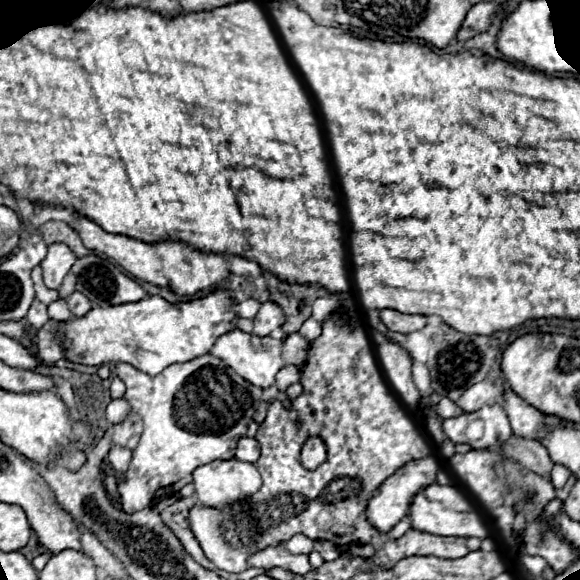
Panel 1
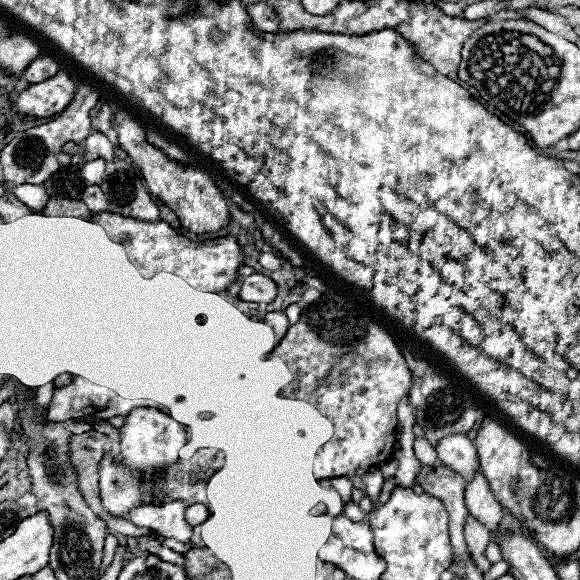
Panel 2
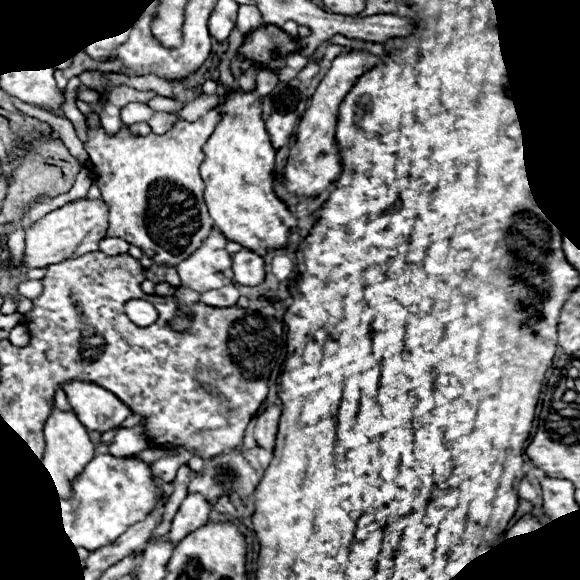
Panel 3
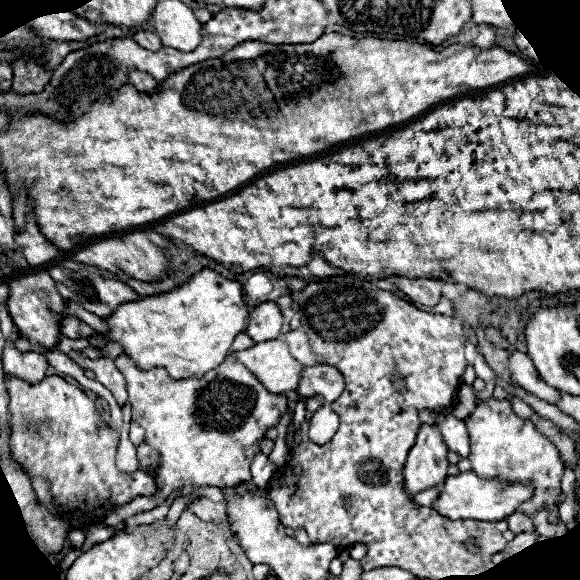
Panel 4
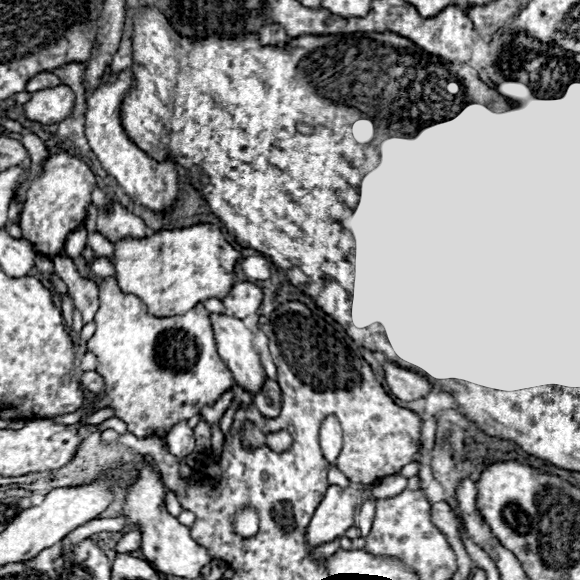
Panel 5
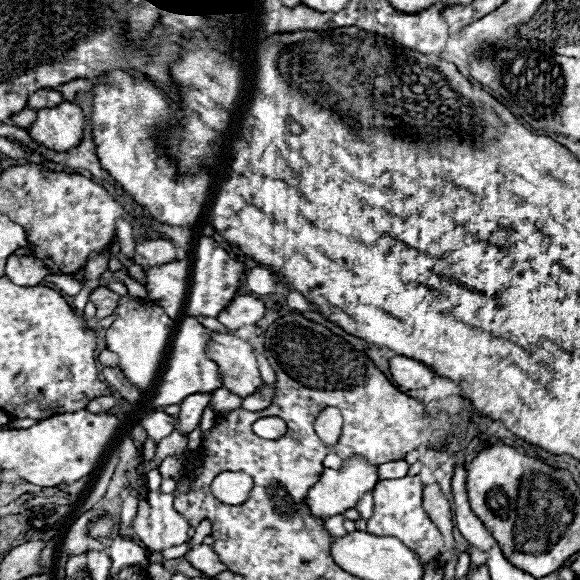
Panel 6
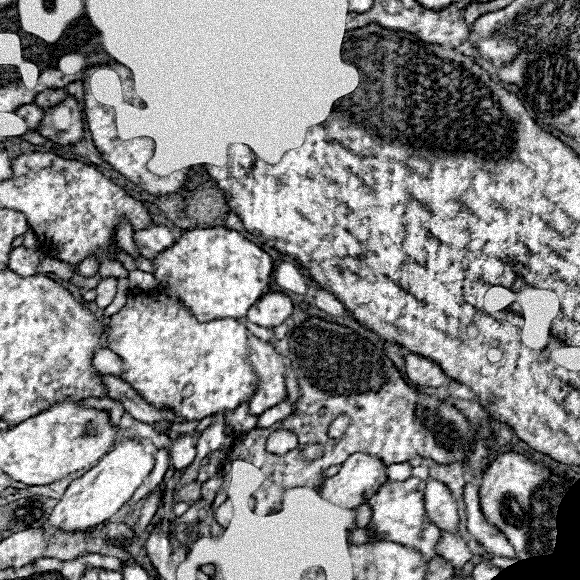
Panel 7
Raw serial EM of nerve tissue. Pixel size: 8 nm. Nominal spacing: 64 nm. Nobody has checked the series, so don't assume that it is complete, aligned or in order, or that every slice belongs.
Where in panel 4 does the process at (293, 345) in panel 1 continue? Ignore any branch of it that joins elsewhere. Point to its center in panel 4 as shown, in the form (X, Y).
(298, 342)

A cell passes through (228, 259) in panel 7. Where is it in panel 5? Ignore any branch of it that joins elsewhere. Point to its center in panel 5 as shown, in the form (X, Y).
(173, 270)

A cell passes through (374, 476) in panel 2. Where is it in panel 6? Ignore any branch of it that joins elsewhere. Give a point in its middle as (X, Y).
(367, 506)

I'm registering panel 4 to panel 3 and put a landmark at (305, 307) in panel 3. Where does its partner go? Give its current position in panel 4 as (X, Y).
(291, 261)

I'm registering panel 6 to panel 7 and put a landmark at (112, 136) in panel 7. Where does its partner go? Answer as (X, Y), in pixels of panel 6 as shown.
(121, 149)

